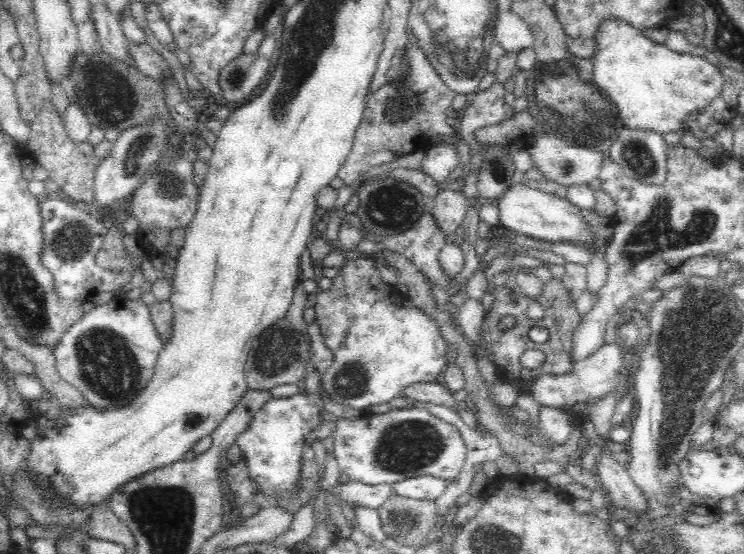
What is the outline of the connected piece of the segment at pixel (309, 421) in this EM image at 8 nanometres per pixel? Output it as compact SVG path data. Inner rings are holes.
M300 390L294 396L284 398L272 398L266 402L250 420L248 427L238 434L235 444L240 447L242 453L242 460L248 470L249 478L260 485L262 489L267 492L272 491L292 491L297 484L298 476L302 467L304 448L310 445L316 437L316 432L320 426L326 424L324 414L330 414L326 409L326 399L322 390L314 390L313 392L306 392Z

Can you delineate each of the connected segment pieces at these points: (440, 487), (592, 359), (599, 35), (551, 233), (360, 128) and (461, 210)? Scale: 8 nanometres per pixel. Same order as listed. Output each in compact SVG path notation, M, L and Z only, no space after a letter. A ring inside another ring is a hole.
M430 475L408 478L393 483L391 490L406 498L436 500L447 488L447 481Z
M618 341L611 344L602 344L596 352L590 354L585 359L579 359L574 365L573 375L550 376L546 375L534 383L534 399L538 403L548 407L558 409L564 408L566 405L574 405L576 403L584 403L595 397L604 395L614 386L614 376L618 366L624 366L626 363L624 352L622 352L621 344Z
M609 16L594 32L595 48L590 60L593 65L593 84L616 105L623 124L630 128L645 128L668 133L685 130L682 122L692 110L710 103L722 88L722 73L704 58L674 52L668 46L652 41L641 30L619 16Z
M523 183L511 184L508 190L498 197L498 224L516 230L523 235L558 242L558 240L579 240L592 245L587 223L579 215L579 210L566 198L559 198L545 187L530 188Z
M408 43L407 46L412 51L414 72L399 87L382 85L366 102L364 114L356 127L352 150L336 174L348 185L374 166L396 162L398 158L417 150L425 151L430 145L428 138L432 135L452 134L452 128L444 124L444 119L452 114L451 99L456 93L440 78L439 72L422 51Z
M444 186L433 198L431 212L435 216L437 225L451 238L454 230L462 224L469 206L469 200L463 193L453 191Z

